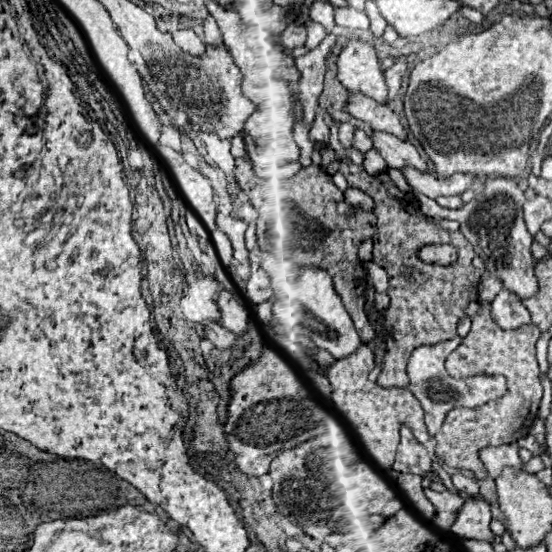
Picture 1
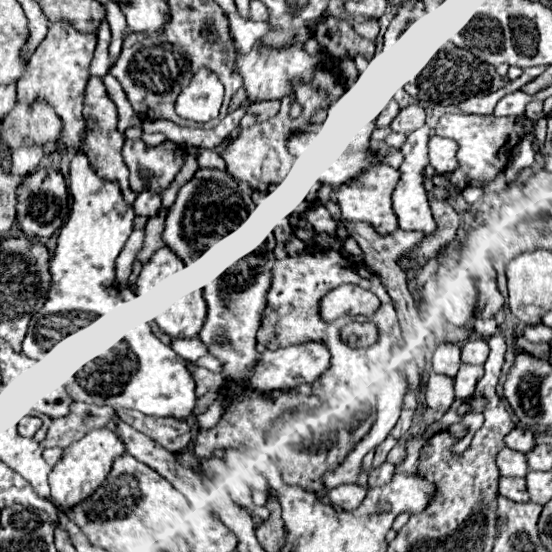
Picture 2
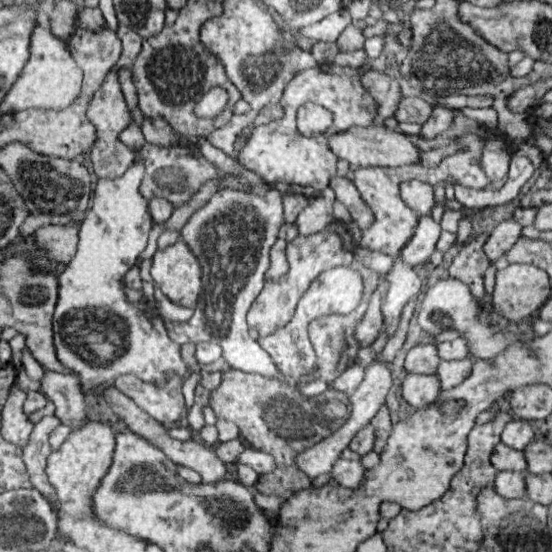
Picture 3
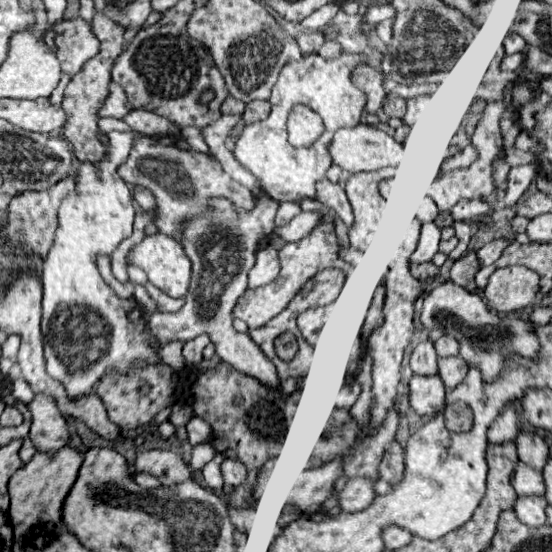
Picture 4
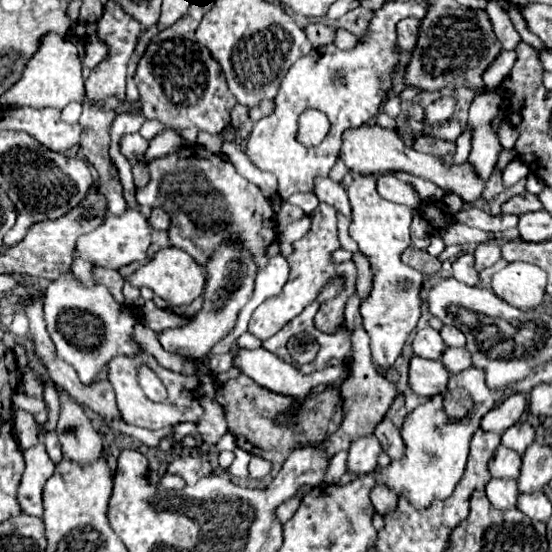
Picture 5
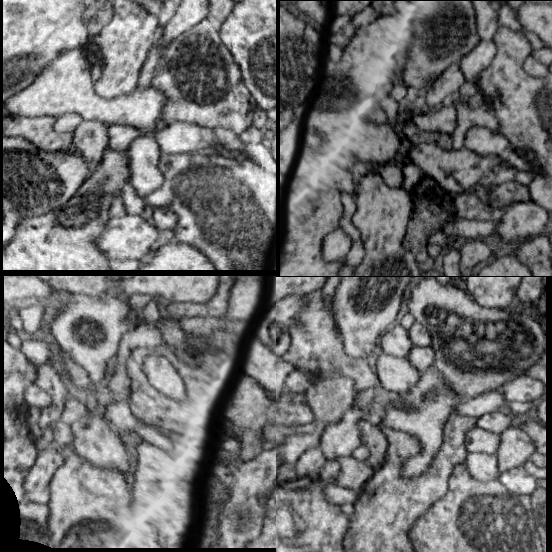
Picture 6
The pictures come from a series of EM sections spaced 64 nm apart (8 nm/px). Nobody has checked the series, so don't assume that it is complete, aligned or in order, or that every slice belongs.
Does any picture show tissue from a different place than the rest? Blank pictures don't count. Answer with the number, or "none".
1

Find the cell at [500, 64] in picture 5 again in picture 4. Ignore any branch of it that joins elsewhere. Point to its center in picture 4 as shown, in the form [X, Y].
[512, 63]

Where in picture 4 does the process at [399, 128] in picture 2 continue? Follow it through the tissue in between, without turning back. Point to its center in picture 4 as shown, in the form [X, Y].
[395, 107]

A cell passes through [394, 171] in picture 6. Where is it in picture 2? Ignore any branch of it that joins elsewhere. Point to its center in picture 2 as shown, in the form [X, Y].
[409, 201]

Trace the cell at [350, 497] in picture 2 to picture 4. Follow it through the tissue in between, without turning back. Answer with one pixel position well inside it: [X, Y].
[360, 493]

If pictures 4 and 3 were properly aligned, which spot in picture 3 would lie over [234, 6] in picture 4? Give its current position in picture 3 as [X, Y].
[241, 14]

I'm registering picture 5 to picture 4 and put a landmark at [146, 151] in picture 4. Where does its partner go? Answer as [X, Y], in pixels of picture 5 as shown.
[164, 166]

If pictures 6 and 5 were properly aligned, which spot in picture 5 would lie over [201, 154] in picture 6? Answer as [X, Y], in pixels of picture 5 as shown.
[185, 156]

